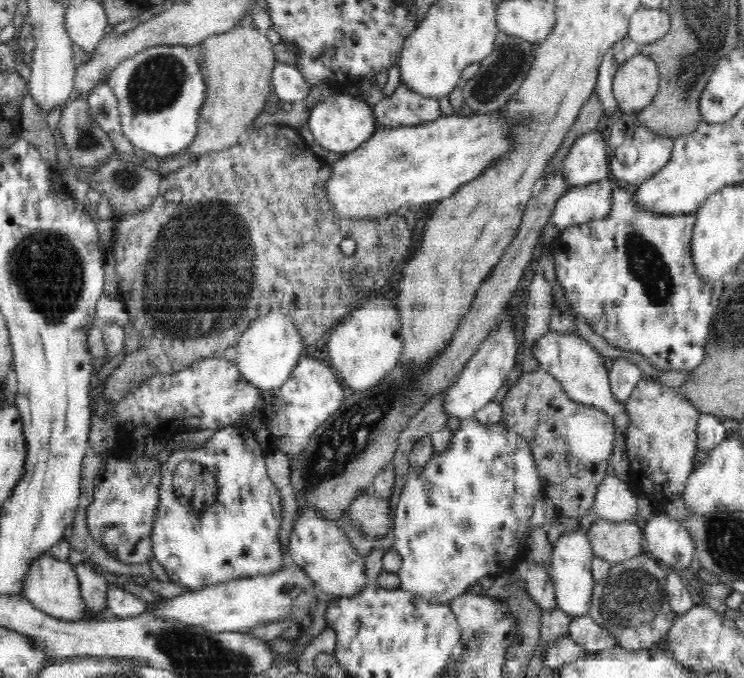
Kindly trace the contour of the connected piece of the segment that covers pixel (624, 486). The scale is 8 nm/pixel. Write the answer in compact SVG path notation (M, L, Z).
M606 475L598 487L590 512L580 518L579 528L586 531L598 519L612 522L624 520L637 522L636 500L628 487L628 482L620 480L616 475Z

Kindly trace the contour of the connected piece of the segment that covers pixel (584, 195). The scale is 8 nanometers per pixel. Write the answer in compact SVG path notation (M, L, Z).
M604 179L586 186L568 187L558 200L548 222L558 229L600 220L611 212L613 186L611 179Z

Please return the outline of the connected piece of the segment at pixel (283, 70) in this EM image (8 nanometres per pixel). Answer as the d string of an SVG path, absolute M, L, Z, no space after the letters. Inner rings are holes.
M279 62L272 72L272 85L281 103L295 106L301 106L311 91L307 80L295 66Z

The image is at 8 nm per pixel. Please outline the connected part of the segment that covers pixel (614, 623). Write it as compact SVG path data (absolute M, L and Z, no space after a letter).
M645 553L614 563L610 573L595 584L588 616L616 637L616 646L637 651L649 649L665 638L678 615L668 605L667 573Z

